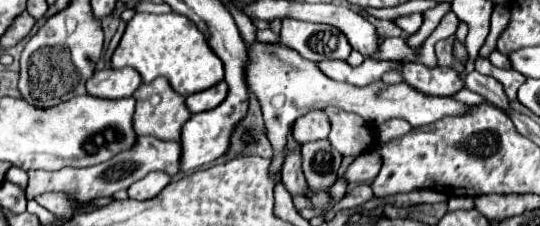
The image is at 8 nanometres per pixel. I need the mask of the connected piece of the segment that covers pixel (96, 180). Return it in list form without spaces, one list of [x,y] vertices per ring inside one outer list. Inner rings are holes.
[[[139,136],[135,148],[125,150],[111,158],[109,162],[91,166],[91,168],[63,168],[57,172],[45,172],[45,170],[29,170],[29,182],[27,182],[27,200],[33,200],[39,194],[45,192],[67,192],[73,194],[73,198],[87,202],[101,196],[113,196],[119,190],[127,190],[133,182],[143,178],[145,174],[153,170],[167,172],[169,176],[175,176],[181,168],[181,142],[163,142],[159,138],[151,136]]]

